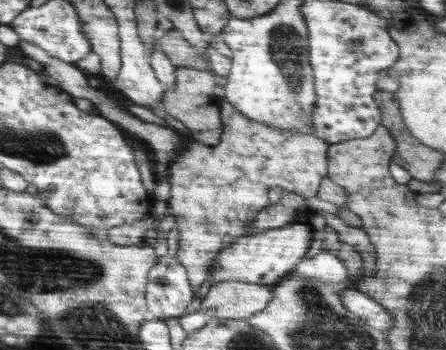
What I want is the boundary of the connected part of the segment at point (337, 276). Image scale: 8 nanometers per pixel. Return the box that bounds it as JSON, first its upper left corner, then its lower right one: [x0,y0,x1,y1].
[288,250,350,284]

